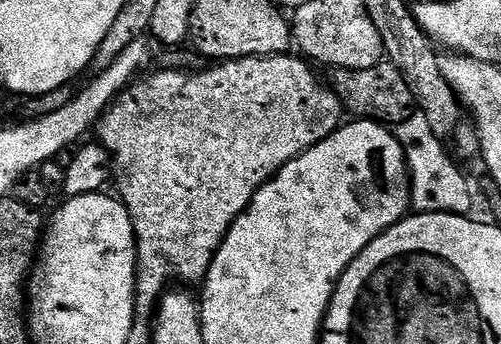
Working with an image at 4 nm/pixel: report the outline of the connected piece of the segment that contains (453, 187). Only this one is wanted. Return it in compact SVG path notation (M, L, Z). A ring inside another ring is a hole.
M420 111L414 112L393 129L394 135L405 149L410 172L410 204L420 214L446 212L448 215L470 216L473 195L464 173L449 157L444 140L434 133L431 123Z

